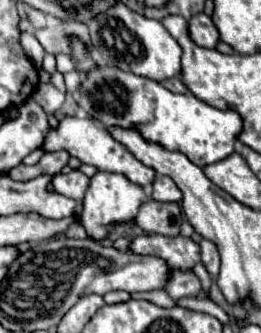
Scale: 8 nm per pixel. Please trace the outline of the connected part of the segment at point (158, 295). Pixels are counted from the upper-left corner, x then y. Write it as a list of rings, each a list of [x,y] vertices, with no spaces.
[[[151,290],[151,292],[137,292],[133,294],[135,300],[147,300],[155,306],[161,306],[161,308],[175,308],[177,302],[165,292],[165,290]]]

